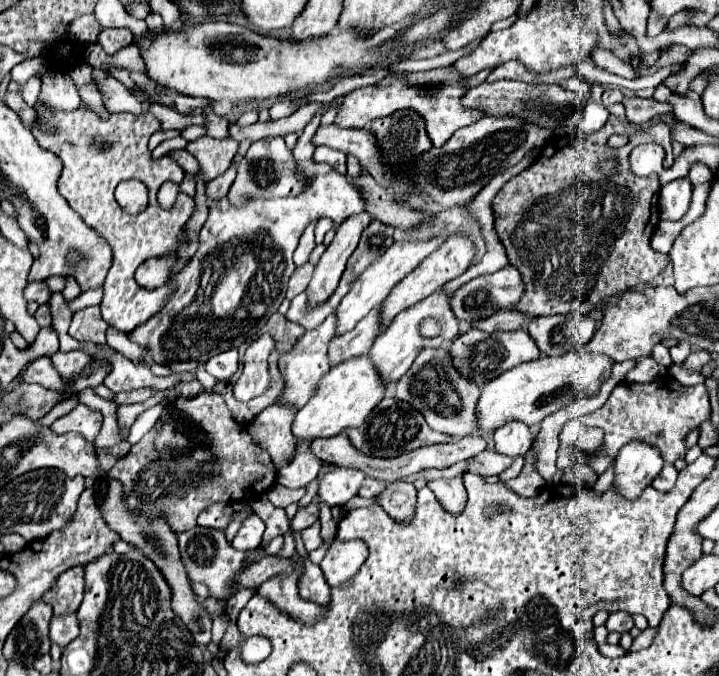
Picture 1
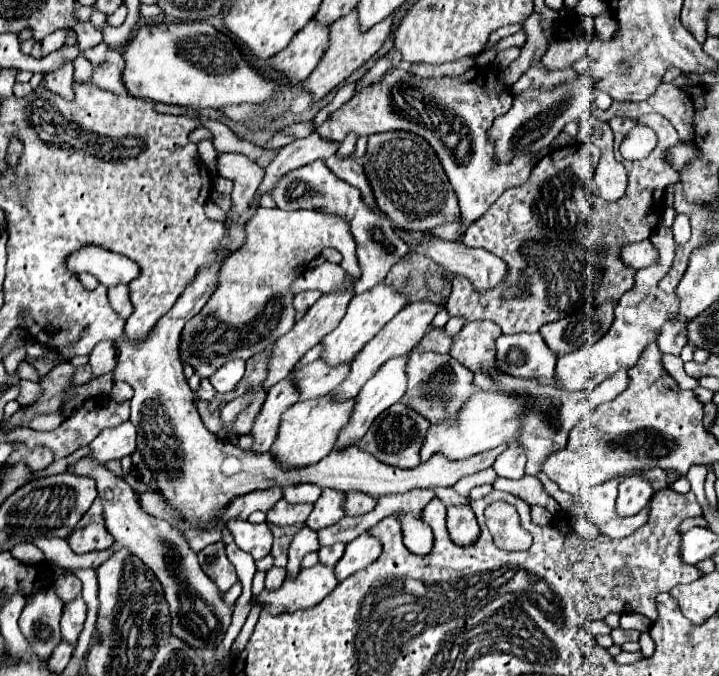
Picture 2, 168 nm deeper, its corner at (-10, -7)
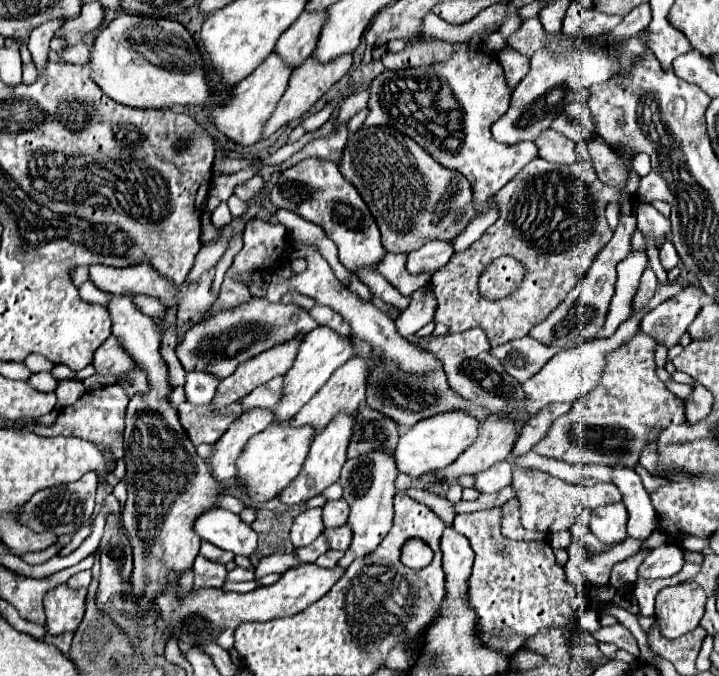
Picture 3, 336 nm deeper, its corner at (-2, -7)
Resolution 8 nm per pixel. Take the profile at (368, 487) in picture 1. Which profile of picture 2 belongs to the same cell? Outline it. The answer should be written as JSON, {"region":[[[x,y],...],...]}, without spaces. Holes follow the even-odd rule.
{"region":[[[348,491],[346,493],[348,499],[344,503],[346,515],[362,515],[368,513],[376,507],[376,497],[368,495],[368,493],[360,493],[360,491]]]}

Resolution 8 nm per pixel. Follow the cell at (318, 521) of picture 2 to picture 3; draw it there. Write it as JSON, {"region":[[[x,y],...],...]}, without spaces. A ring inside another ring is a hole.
{"region":[[[306,509],[304,513],[300,513],[294,519],[294,525],[290,529],[290,541],[292,545],[298,547],[306,547],[312,541],[316,541],[316,537],[324,531],[324,523],[322,523],[322,509]]]}

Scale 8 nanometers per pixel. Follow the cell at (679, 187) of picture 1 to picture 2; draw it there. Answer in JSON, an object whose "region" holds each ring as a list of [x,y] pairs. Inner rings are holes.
{"region":[[[678,213],[676,219],[674,219],[674,225],[672,225],[672,231],[674,231],[676,245],[684,245],[690,239],[690,219],[688,219],[688,215]]]}

